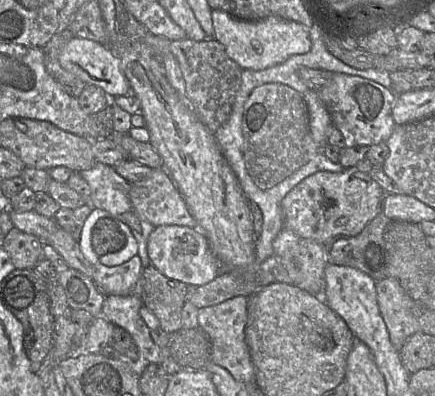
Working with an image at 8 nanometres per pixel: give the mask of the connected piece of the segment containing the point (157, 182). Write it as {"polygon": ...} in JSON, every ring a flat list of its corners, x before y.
{"polygon":[[163,166,153,169,145,180,131,184,129,196,139,217,154,227,179,225,198,228,185,200]]}

